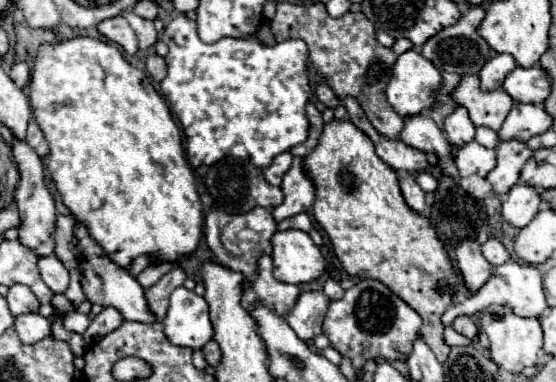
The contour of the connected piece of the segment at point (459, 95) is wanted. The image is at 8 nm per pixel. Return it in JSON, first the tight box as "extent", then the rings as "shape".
{"extent":[455,76,515,130],"shape":[[[463,76],[457,90],[455,100],[469,110],[469,116],[475,126],[485,126],[491,130],[499,130],[513,108],[515,100],[505,90],[483,92],[477,76]]]}

